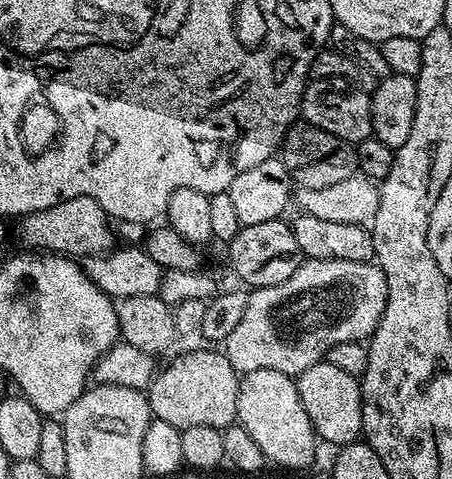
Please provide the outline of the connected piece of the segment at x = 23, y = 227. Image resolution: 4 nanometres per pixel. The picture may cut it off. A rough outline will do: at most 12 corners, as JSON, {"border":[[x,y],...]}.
{"border":[[89,197],[19,218],[25,250],[109,252],[114,229]]}

